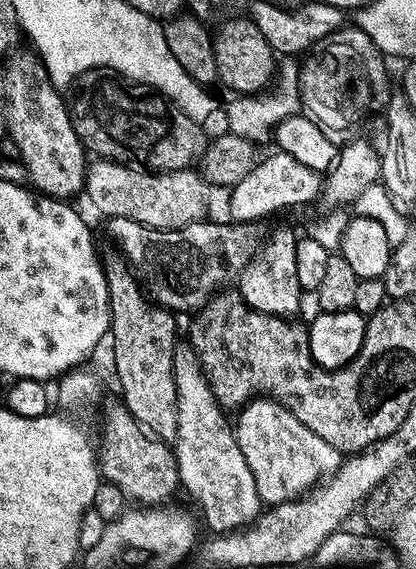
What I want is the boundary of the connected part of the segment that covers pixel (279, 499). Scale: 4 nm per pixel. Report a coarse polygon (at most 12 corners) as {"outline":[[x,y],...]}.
{"outline":[[277,403],[234,419],[261,504],[299,499],[341,451]]}

